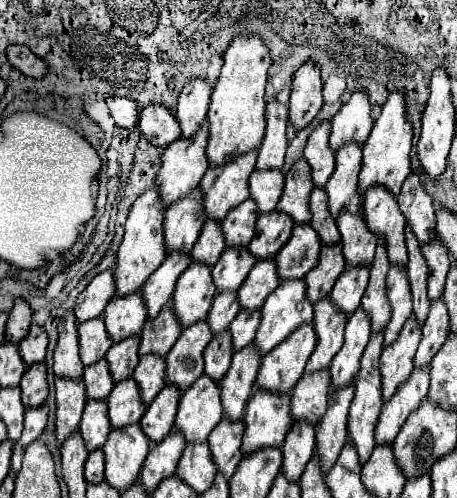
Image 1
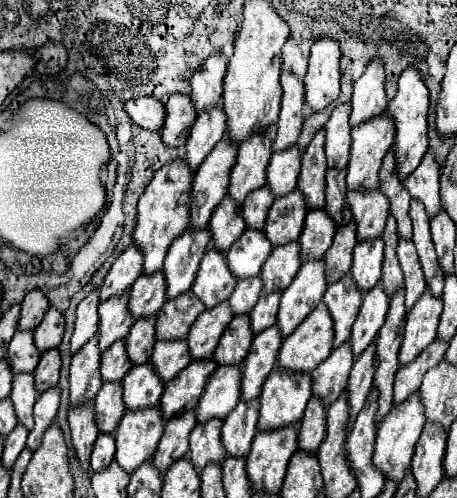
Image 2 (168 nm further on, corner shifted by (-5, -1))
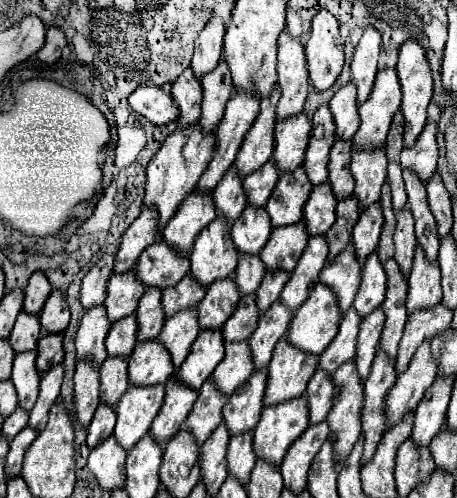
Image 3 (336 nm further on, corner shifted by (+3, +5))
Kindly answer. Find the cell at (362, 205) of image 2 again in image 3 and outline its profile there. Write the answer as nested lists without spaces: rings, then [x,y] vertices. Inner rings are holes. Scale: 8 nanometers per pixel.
[[[380,148],[380,152],[360,152],[360,156],[352,156],[350,172],[360,212],[380,200],[380,188],[386,180],[386,164],[384,148]]]

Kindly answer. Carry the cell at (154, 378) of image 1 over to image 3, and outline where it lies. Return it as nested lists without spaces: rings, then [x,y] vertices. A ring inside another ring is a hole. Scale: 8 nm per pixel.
[[[184,310],[164,322],[164,328],[158,336],[158,342],[170,352],[174,368],[186,360],[192,342],[198,338],[200,326],[196,324],[196,310]]]

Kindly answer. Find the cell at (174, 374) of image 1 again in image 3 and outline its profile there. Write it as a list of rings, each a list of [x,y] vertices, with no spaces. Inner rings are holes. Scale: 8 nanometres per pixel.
[[[218,280],[210,284],[206,290],[204,300],[198,304],[198,324],[200,330],[214,330],[216,326],[224,324],[224,320],[236,310],[240,294],[232,280]]]

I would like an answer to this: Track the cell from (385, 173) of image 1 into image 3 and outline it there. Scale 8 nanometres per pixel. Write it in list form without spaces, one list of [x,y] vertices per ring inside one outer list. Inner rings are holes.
[[[404,42],[396,66],[402,86],[402,114],[404,114],[404,146],[414,146],[426,124],[426,108],[432,96],[430,66],[424,48],[418,42]]]

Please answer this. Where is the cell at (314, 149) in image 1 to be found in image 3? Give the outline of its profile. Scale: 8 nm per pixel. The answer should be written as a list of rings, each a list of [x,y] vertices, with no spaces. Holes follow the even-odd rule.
[[[348,82],[344,88],[340,88],[334,94],[334,98],[330,100],[330,112],[336,122],[336,138],[352,140],[360,124],[358,104],[356,104],[356,86],[352,82]]]

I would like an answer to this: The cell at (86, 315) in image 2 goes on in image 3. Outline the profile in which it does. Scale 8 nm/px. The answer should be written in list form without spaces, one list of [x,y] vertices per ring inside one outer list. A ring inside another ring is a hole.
[[[106,252],[98,264],[84,276],[82,280],[82,288],[80,288],[80,304],[84,310],[96,308],[98,304],[104,302],[106,296],[106,288],[104,284],[110,280],[112,276],[112,252]]]

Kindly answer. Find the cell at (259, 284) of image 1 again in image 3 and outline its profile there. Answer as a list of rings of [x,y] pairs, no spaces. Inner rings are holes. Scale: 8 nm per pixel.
[[[304,224],[274,228],[270,240],[260,252],[260,260],[264,262],[266,272],[276,272],[276,270],[292,272],[306,242],[308,242],[308,234],[304,232]]]

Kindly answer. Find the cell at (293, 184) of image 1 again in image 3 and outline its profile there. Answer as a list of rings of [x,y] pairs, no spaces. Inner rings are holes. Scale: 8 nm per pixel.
[[[320,106],[312,118],[312,134],[310,134],[310,142],[302,164],[312,186],[320,186],[328,178],[326,166],[328,166],[328,152],[334,144],[334,128],[336,126],[334,126],[330,108]]]

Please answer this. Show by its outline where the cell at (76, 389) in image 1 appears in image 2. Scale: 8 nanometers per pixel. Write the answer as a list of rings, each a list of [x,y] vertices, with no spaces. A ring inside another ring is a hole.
[[[98,334],[92,336],[74,356],[70,364],[70,404],[94,400],[102,386]]]

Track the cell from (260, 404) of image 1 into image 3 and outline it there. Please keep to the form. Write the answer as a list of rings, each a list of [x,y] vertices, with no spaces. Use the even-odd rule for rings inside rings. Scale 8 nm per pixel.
[[[280,338],[268,366],[264,406],[300,398],[306,390],[308,380],[316,372],[316,366],[318,356],[306,354],[288,344],[286,338]]]

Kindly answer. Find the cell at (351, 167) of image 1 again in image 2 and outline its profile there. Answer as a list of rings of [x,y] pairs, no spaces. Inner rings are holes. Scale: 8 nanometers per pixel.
[[[388,110],[380,118],[372,118],[372,122],[354,126],[346,176],[348,190],[378,188],[378,170],[394,136],[396,128],[392,126],[392,118],[388,118]]]

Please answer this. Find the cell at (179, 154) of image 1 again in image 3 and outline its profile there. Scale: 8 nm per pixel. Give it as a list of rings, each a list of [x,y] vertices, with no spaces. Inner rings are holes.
[[[224,60],[200,80],[202,84],[202,114],[200,114],[200,128],[204,134],[212,132],[224,114],[224,106],[230,100],[232,84],[228,84],[228,68],[224,68]]]

